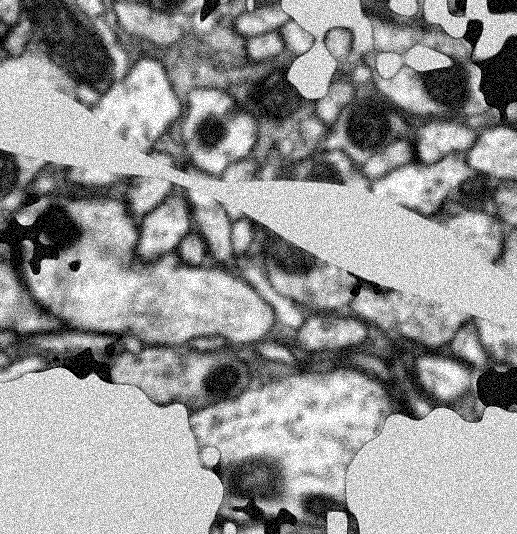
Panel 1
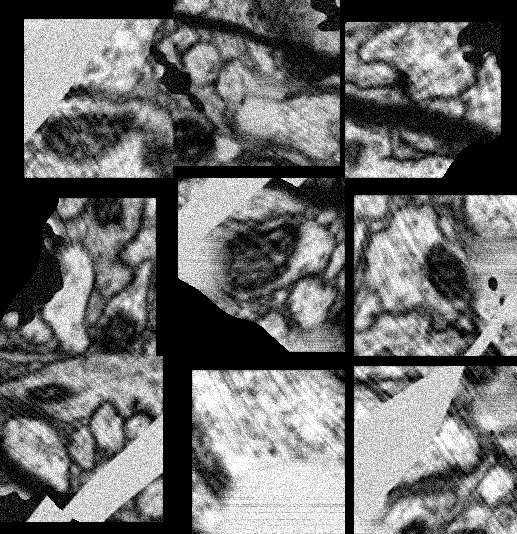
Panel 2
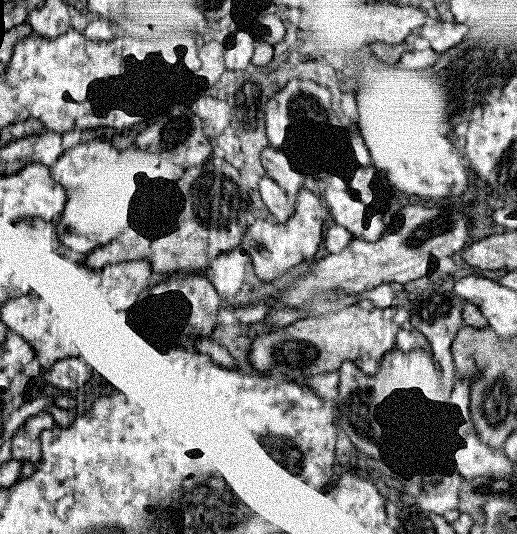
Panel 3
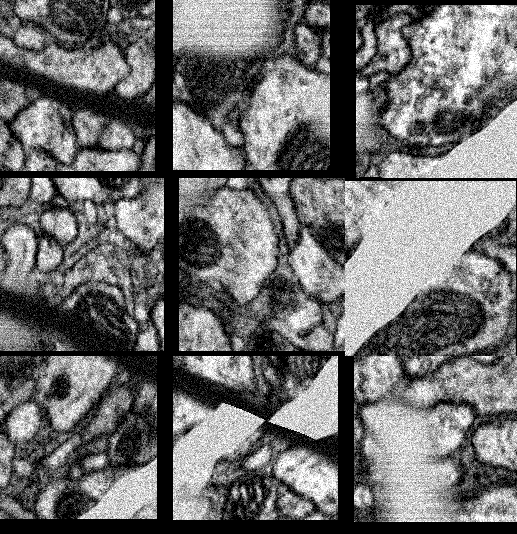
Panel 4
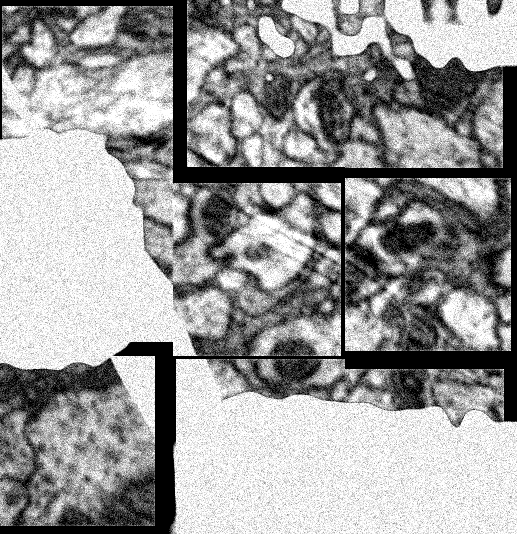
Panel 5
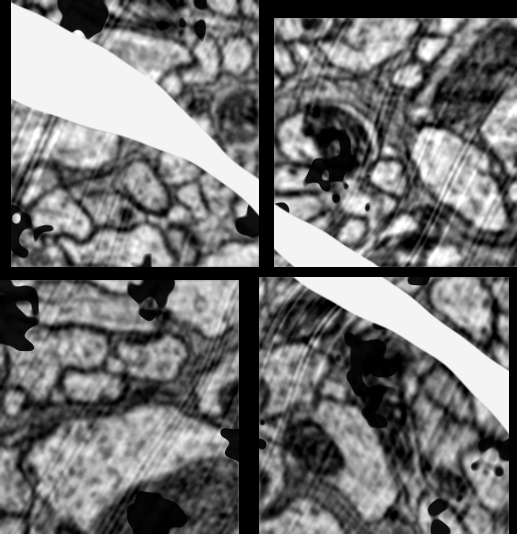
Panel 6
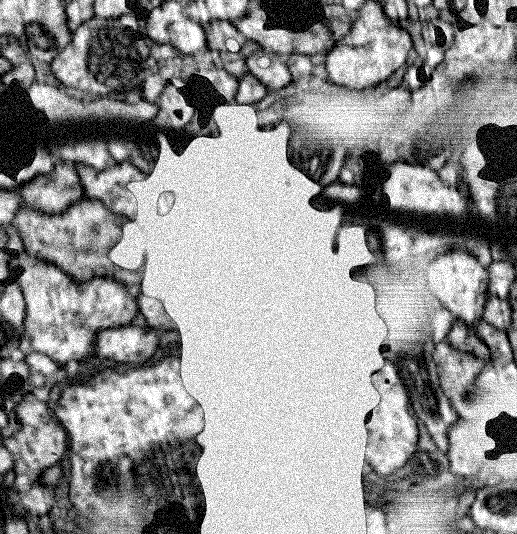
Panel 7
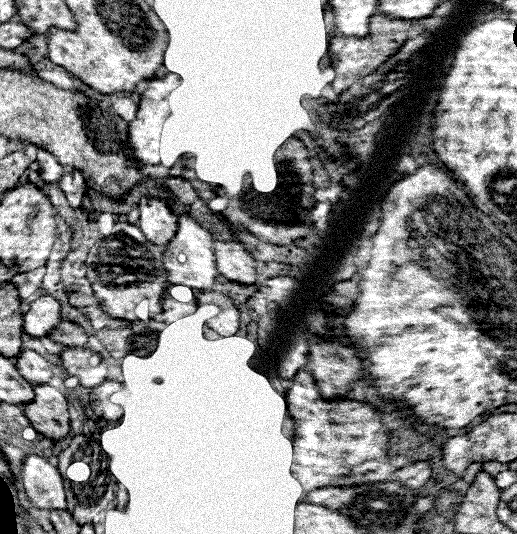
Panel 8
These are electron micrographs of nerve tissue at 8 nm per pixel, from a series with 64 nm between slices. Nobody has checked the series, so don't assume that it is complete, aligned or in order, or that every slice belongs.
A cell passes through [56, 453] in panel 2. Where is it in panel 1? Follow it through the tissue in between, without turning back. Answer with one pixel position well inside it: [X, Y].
[121, 125]

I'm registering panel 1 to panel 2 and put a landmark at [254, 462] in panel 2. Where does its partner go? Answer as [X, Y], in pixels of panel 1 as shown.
[341, 392]

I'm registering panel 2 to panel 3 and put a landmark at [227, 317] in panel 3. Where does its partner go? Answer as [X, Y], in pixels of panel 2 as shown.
[516, 451]

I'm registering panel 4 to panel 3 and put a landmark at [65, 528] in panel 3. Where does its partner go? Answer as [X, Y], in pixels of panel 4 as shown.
[418, 119]

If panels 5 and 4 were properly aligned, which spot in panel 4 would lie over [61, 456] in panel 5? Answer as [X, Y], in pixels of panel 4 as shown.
[440, 56]

